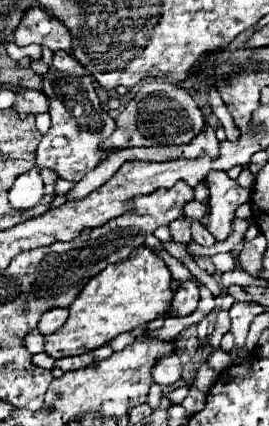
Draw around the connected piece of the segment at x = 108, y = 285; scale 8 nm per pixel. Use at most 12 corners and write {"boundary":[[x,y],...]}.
{"boundary":[[149,247],[105,267],[45,353],[93,351],[161,315],[171,273]]}

